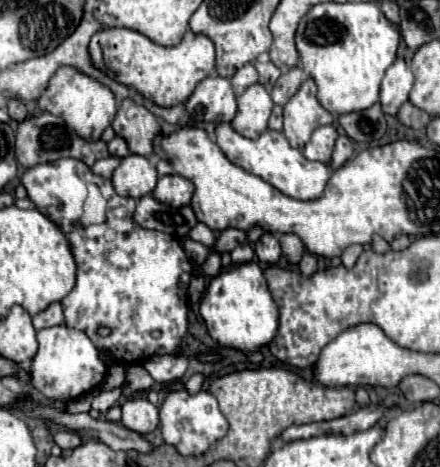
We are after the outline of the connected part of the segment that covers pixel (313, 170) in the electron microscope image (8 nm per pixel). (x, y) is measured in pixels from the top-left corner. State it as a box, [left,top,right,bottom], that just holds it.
[216,123,332,199]

